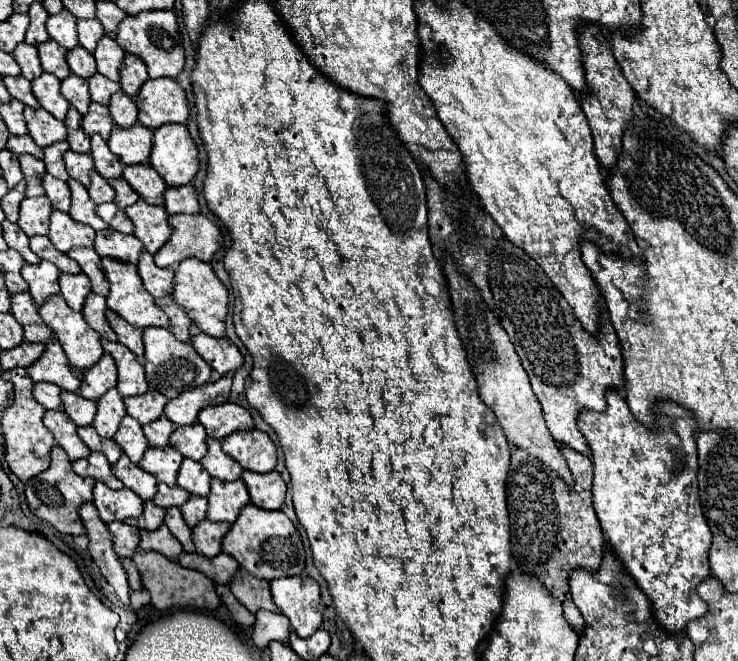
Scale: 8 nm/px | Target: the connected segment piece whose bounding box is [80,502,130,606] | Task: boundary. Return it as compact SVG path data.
M92 502L84 504L80 508L80 518L86 528L86 536L90 540L90 554L94 562L98 564L102 576L108 580L108 584L114 586L118 598L128 606L130 604L130 586L126 578L126 570L122 568L122 562L118 562L118 554L114 554L112 534L108 530L108 524L100 520L98 510Z

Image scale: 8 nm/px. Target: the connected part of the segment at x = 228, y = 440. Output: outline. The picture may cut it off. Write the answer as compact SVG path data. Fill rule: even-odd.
M262 430L234 432L222 440L222 450L252 472L272 472L276 468L276 446Z

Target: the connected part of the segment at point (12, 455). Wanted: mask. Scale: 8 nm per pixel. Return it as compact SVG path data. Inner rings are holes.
M14 368L6 376L14 384L14 402L4 410L4 416L2 416L2 430L6 440L6 464L22 482L28 482L30 478L38 476L50 466L50 450L54 446L54 436L42 424L42 416L46 408L42 408L40 402L34 400L32 396L34 382L28 376L28 372L24 368Z

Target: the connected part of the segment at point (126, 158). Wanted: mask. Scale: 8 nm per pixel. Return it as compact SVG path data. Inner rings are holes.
M134 124L130 128L114 126L108 146L124 164L142 164L148 162L152 152L152 134L154 132L142 124Z

